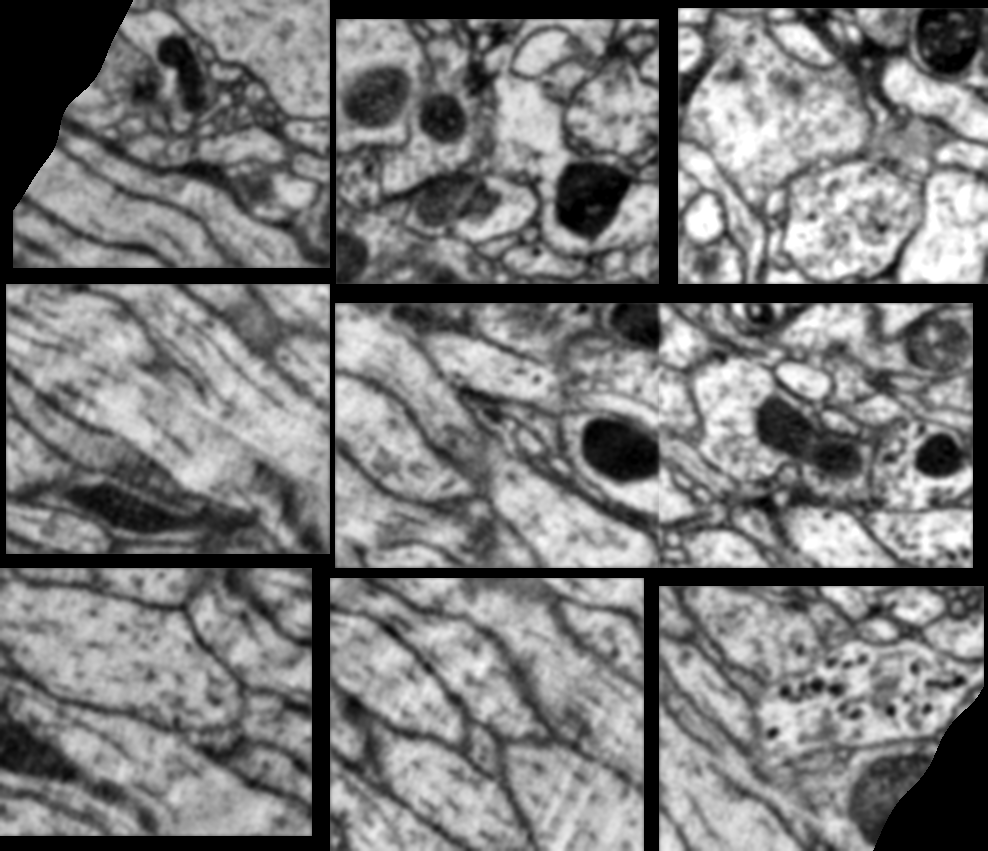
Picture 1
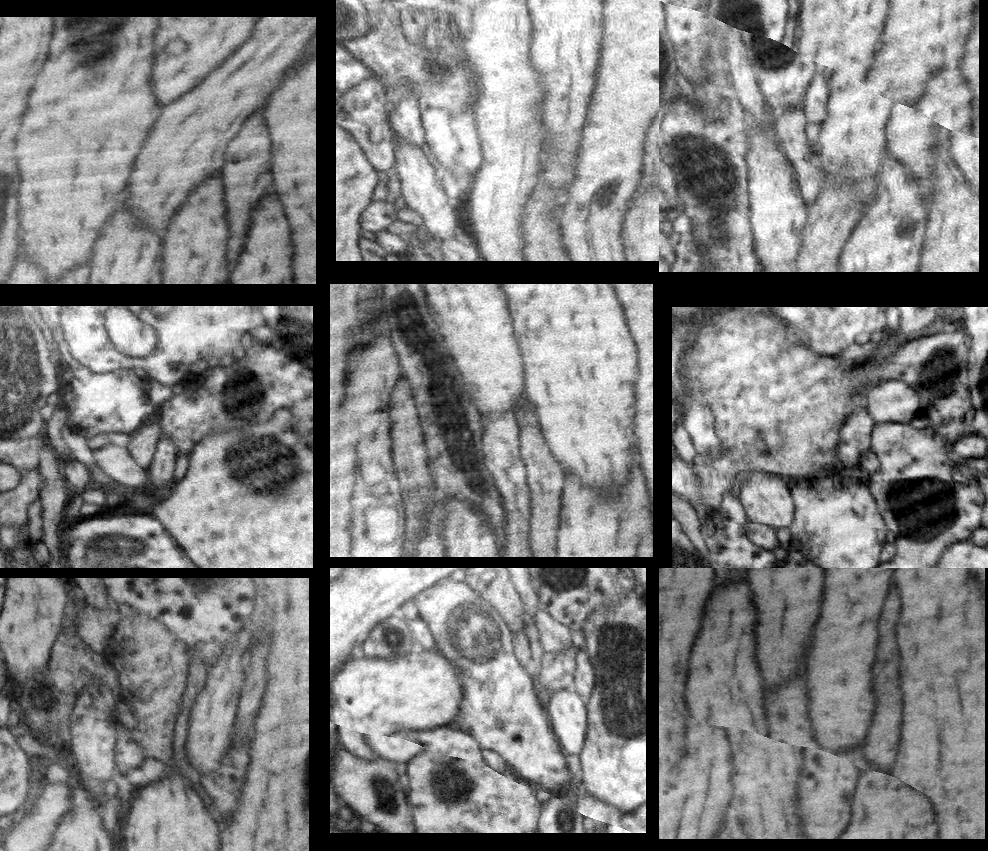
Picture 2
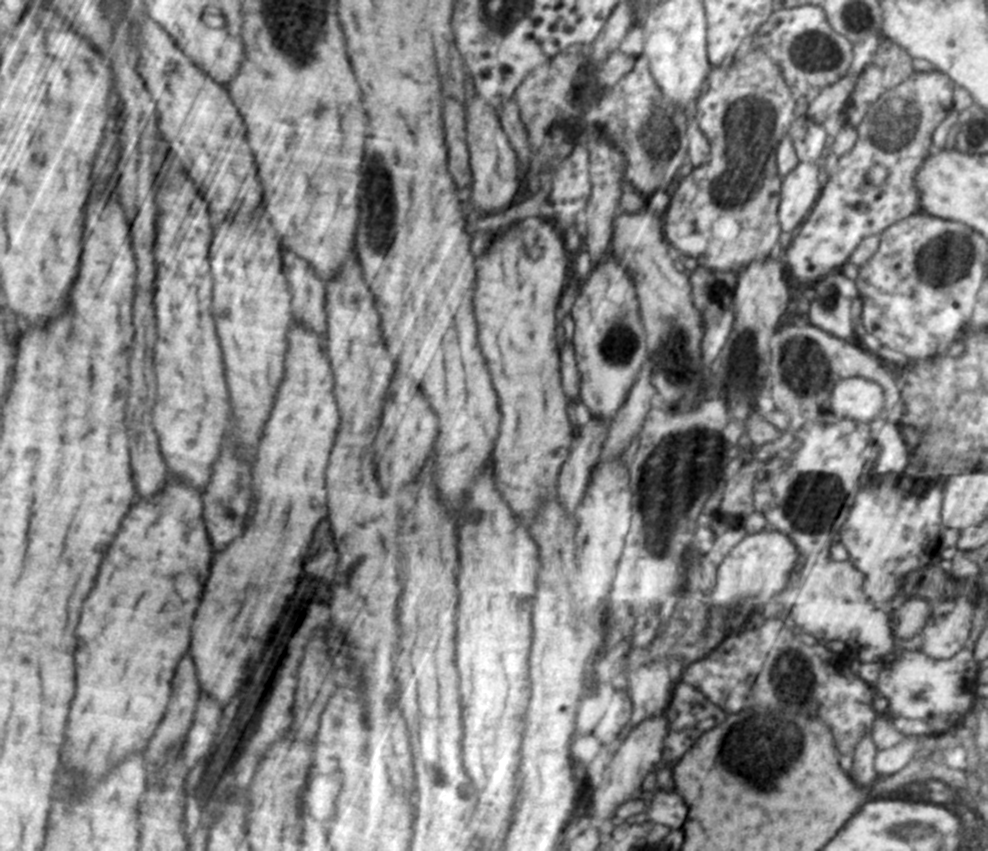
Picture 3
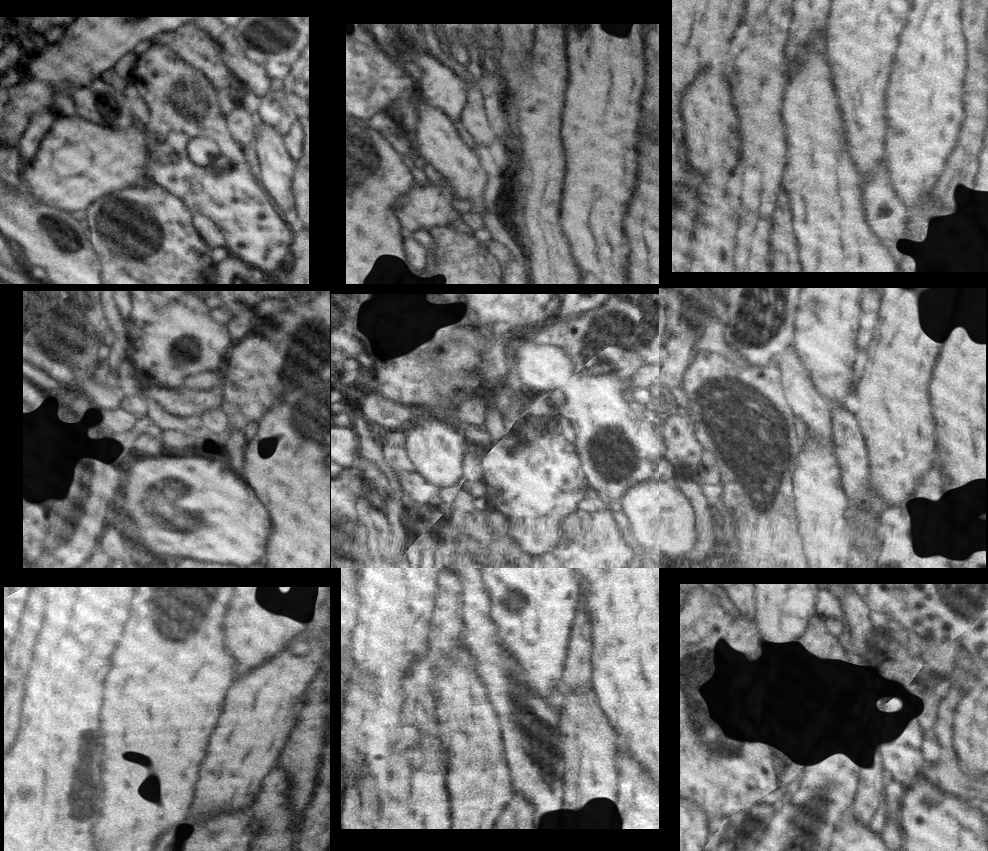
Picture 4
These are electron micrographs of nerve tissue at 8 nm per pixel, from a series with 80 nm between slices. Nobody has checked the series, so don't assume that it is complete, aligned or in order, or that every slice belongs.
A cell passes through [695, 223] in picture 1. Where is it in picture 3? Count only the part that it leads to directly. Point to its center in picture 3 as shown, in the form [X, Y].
[856, 399]

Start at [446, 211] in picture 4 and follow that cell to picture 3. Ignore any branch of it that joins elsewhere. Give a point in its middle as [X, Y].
[666, 807]

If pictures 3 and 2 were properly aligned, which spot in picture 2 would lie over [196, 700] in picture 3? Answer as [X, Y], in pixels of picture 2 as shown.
[513, 435]

